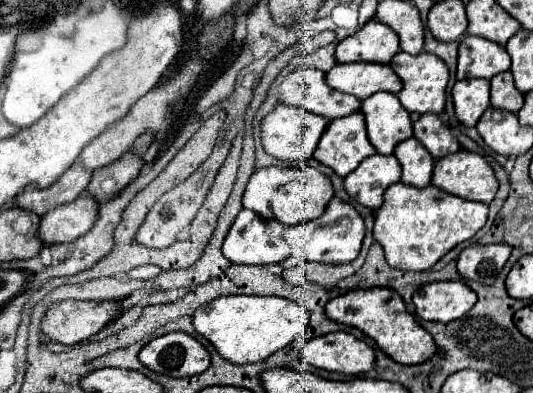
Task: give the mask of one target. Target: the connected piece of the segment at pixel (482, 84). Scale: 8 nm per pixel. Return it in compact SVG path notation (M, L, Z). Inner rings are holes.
M467 79L467 83L457 81L453 87L455 115L461 125L475 127L479 117L489 107L489 81Z

